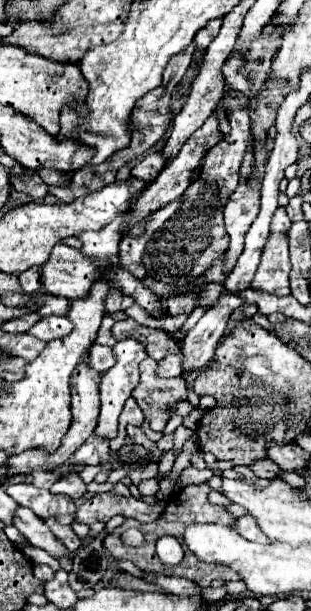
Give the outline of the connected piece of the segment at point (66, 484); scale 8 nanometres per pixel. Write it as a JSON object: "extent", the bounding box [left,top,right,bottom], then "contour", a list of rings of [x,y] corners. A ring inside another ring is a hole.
{"extent":[51,474,87,500],"contour":[[[67,474],[63,480],[59,480],[59,482],[55,482],[53,486],[51,486],[51,492],[53,494],[67,494],[69,498],[73,498],[73,500],[77,500],[77,498],[81,498],[83,494],[85,494],[85,490],[87,490],[87,486],[85,486],[85,482],[77,476],[77,474]]]}

